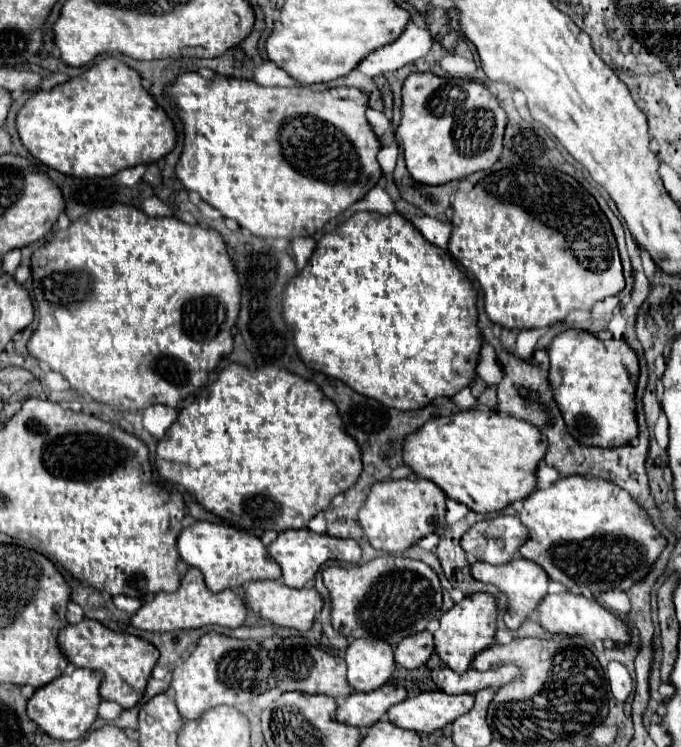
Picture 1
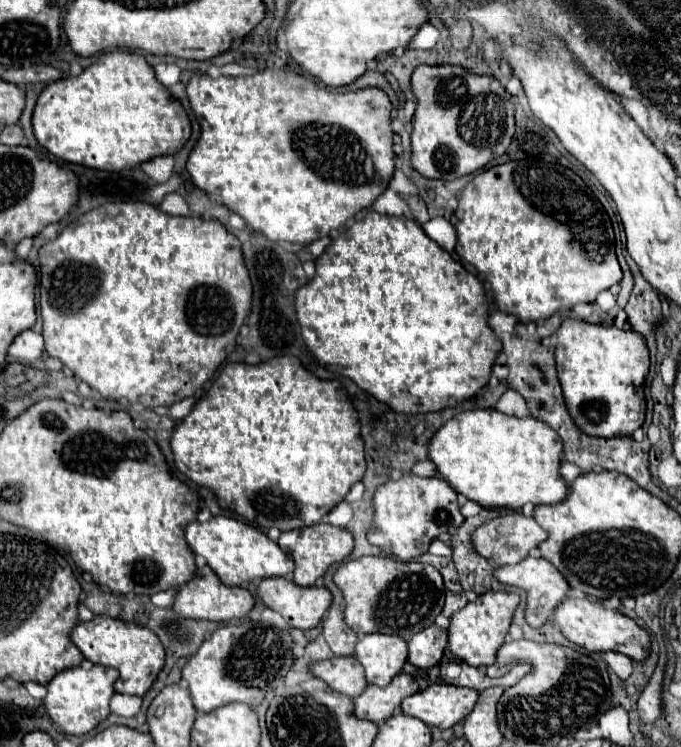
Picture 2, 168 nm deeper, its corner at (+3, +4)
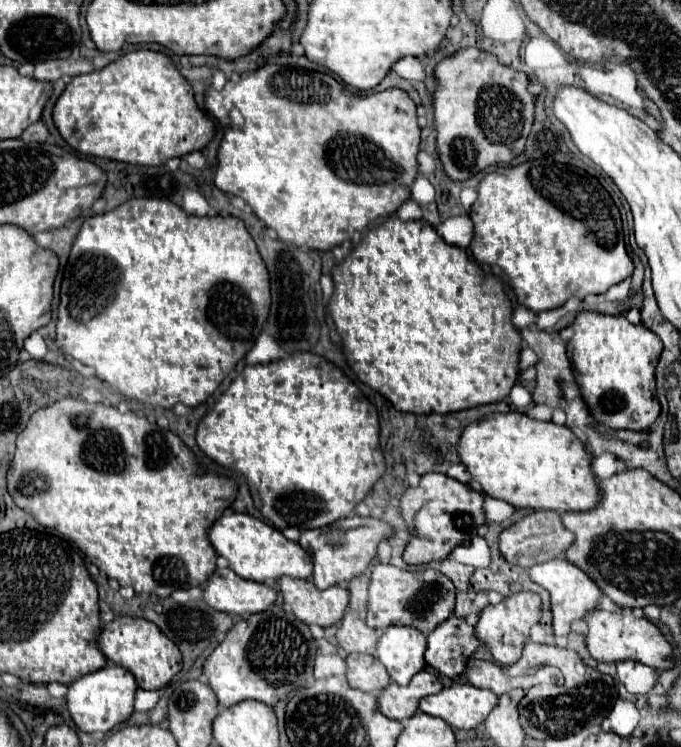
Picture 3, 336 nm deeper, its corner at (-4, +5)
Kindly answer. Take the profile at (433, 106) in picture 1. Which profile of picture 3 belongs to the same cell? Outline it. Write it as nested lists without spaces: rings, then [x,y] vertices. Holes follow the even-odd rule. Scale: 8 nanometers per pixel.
[[[462,48],[440,60],[434,76],[436,152],[450,180],[468,180],[492,164],[510,162],[524,150],[534,122],[534,96],[526,90],[524,72],[498,64],[494,54]]]

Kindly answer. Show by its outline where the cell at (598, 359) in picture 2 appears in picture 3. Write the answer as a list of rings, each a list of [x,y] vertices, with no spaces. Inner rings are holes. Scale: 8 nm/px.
[[[580,312],[572,328],[574,336],[568,342],[568,348],[572,348],[574,378],[590,414],[600,424],[614,430],[646,430],[650,424],[654,424],[660,414],[660,402],[656,398],[656,384],[654,384],[654,368],[662,354],[660,338],[656,338],[656,334],[652,334],[642,324],[638,326],[630,324],[624,316],[606,316],[598,312]]]

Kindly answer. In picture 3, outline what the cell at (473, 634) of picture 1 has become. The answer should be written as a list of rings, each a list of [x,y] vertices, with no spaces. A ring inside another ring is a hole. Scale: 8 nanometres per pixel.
[[[518,592],[508,598],[504,598],[500,604],[490,604],[480,612],[480,618],[474,626],[474,636],[484,644],[484,648],[490,650],[494,662],[500,666],[514,664],[524,648],[524,642],[528,640],[530,626],[538,624],[540,620],[540,596],[534,592]]]

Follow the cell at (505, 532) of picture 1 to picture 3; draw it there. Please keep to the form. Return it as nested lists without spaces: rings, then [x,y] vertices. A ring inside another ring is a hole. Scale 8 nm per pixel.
[[[536,510],[536,512],[526,514],[522,520],[512,524],[510,528],[502,530],[502,534],[500,534],[500,554],[514,566],[530,568],[534,564],[540,564],[544,560],[552,560],[552,558],[564,554],[564,550],[572,544],[572,540],[574,540],[572,532],[568,532],[562,526],[560,516],[556,512]]]

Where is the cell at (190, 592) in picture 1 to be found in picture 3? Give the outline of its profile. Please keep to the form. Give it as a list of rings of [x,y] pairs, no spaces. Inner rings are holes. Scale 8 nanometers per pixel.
[[[216,568],[204,586],[204,602],[226,614],[248,618],[264,612],[276,600],[276,590],[266,584],[236,576],[230,568]]]

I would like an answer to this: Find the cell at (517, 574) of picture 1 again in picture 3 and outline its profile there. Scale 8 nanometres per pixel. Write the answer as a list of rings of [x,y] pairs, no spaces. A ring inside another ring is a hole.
[[[548,560],[528,568],[528,576],[532,582],[544,586],[550,592],[550,610],[552,610],[552,628],[554,636],[566,636],[570,632],[570,622],[584,618],[584,614],[598,606],[600,588],[576,566],[566,560]]]

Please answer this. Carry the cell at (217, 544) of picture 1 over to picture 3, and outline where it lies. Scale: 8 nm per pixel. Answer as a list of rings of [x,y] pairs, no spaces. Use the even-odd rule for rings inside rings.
[[[230,514],[218,518],[208,530],[208,538],[218,556],[224,556],[230,568],[244,580],[264,582],[278,580],[282,576],[292,578],[310,578],[312,576],[312,558],[296,542],[290,542],[274,526],[252,518],[248,514]]]

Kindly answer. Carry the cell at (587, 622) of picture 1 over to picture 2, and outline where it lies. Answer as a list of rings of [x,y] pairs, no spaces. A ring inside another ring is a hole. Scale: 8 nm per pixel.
[[[569,597],[569,599],[565,599],[565,603],[561,603],[555,609],[553,621],[557,623],[561,633],[571,643],[587,649],[589,653],[617,651],[617,653],[623,653],[635,661],[645,661],[649,657],[649,649],[651,649],[649,633],[643,627],[639,627],[631,617],[627,617],[619,611],[613,611],[613,609],[605,609],[601,603]]]

